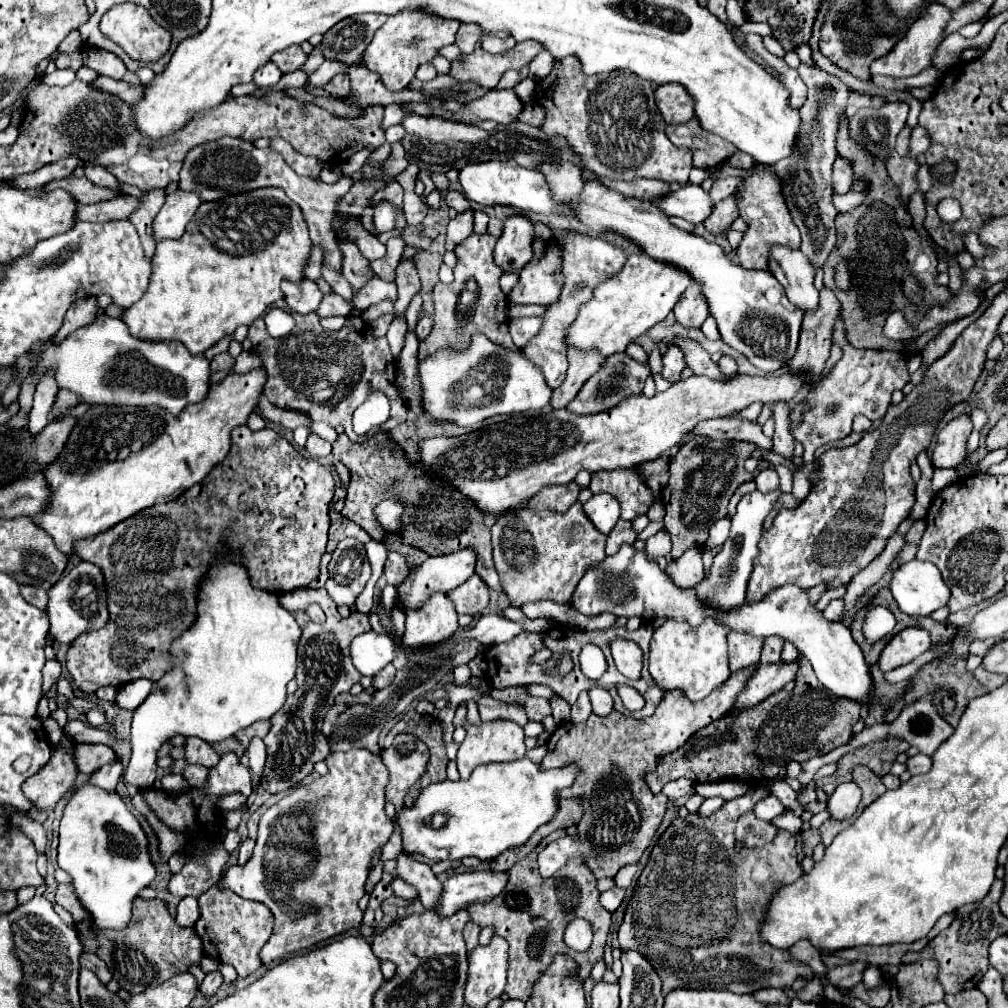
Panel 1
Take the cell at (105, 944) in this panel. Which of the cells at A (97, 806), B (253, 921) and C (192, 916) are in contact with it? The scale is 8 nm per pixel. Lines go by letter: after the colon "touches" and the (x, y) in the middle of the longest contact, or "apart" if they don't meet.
A: touches (90, 916)
B: touches (200, 939)
C: touches (181, 925)

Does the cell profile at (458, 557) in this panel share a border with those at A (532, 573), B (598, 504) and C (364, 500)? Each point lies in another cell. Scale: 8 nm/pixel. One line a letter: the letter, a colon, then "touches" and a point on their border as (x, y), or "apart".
A: apart
B: apart
C: touches (459, 549)

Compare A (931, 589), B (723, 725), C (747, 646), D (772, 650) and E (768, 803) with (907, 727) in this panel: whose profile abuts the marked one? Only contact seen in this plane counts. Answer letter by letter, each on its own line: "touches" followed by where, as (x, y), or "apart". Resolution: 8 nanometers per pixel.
A: apart
B: touches (841, 745)
C: apart
D: apart
E: apart

